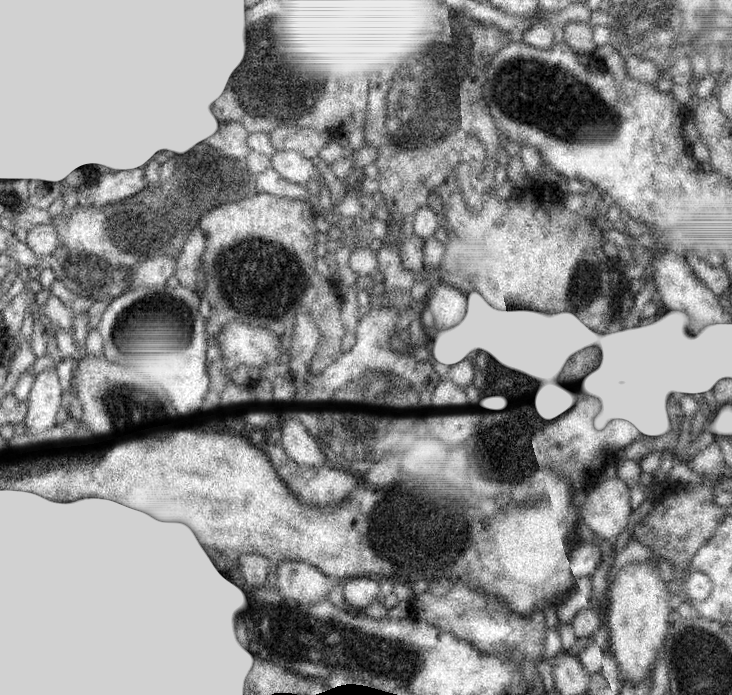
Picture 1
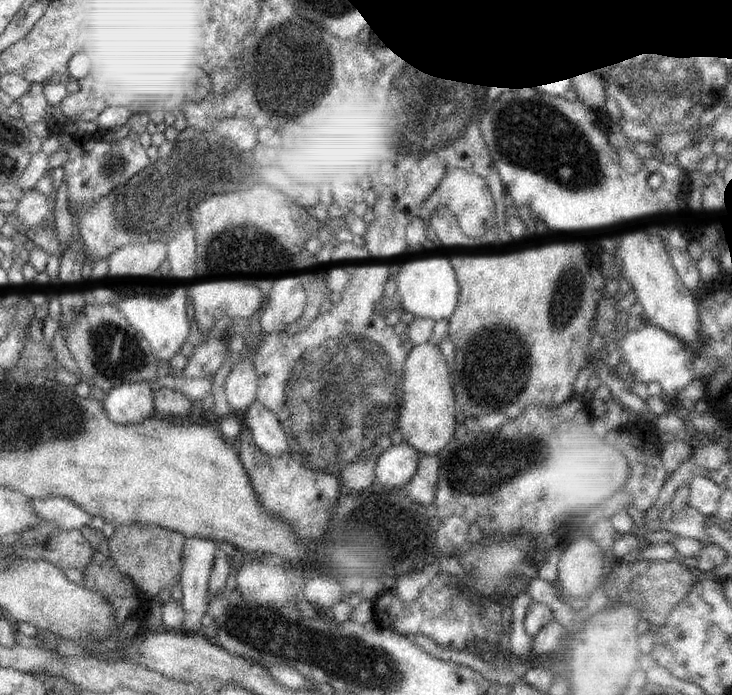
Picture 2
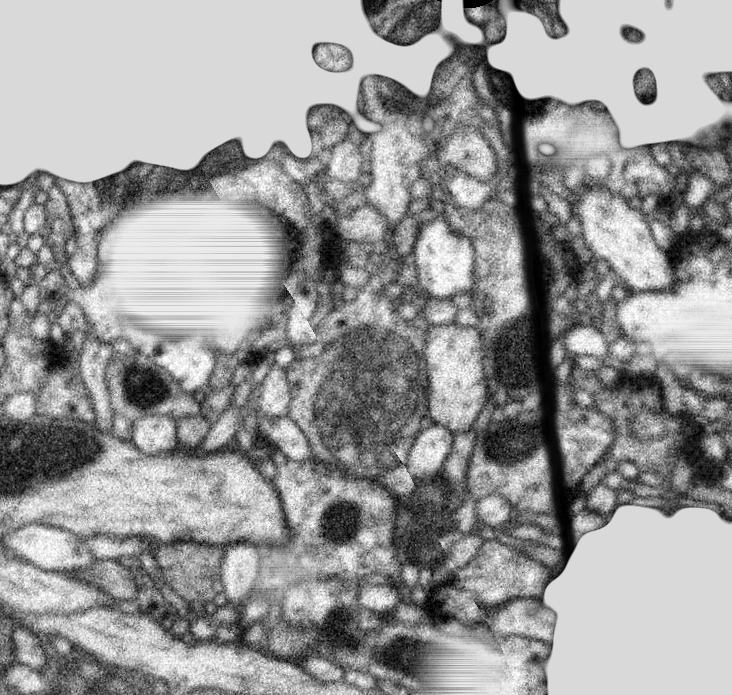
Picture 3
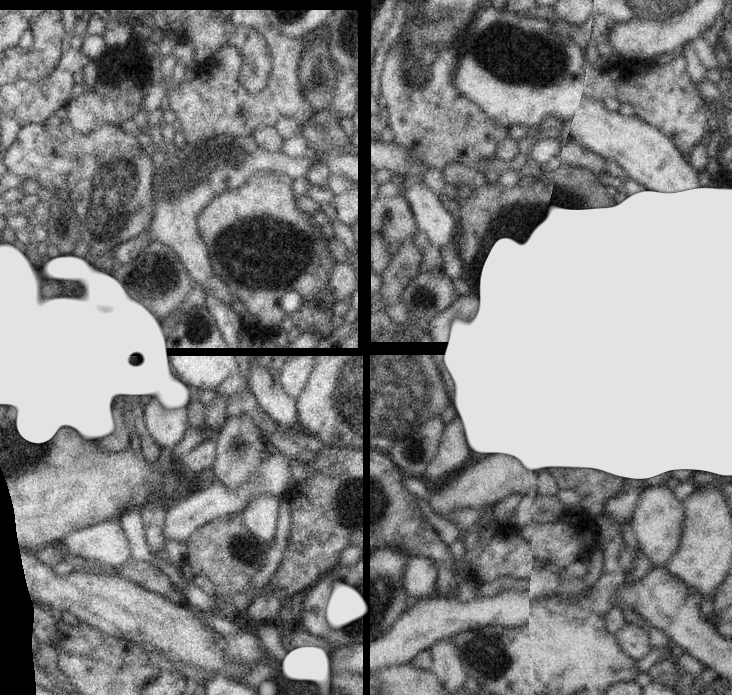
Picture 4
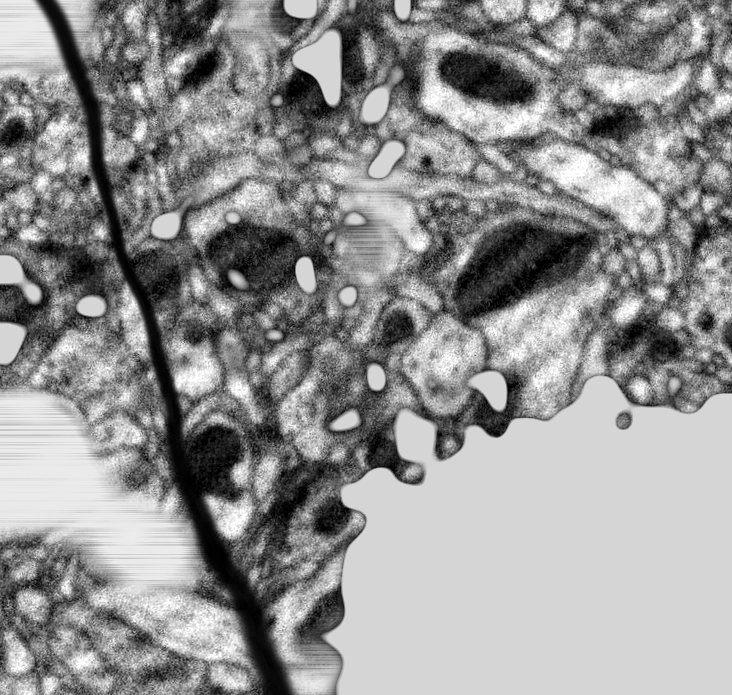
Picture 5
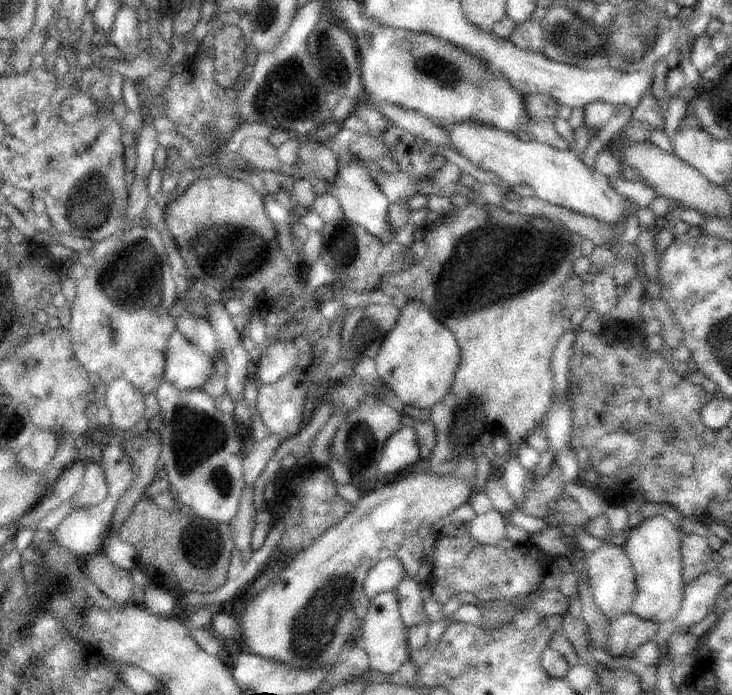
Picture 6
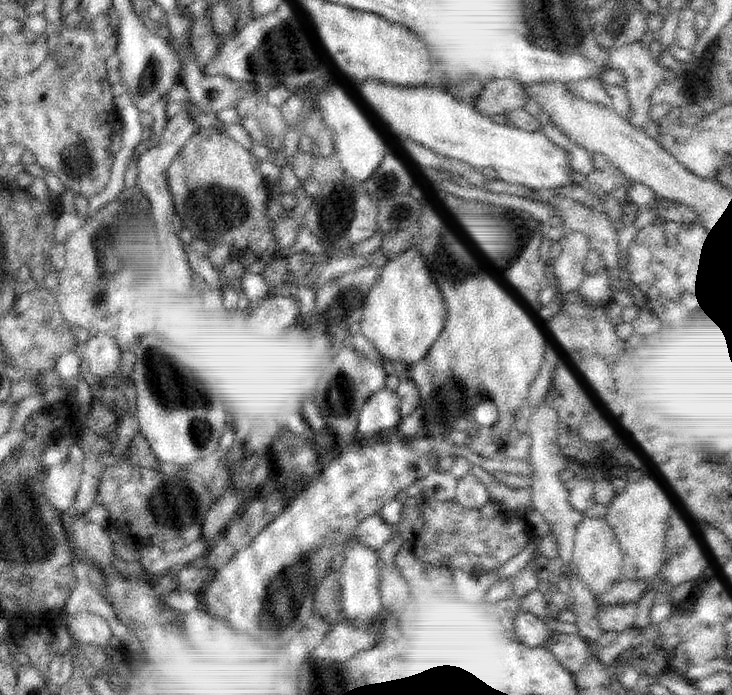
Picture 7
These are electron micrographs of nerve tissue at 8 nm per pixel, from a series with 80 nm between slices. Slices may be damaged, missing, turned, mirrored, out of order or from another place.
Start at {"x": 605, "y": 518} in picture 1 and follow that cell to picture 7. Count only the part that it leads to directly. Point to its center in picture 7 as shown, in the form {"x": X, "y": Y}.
{"x": 598, "y": 559}

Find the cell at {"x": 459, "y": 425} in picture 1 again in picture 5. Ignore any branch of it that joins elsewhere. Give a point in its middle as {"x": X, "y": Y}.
{"x": 446, "y": 362}

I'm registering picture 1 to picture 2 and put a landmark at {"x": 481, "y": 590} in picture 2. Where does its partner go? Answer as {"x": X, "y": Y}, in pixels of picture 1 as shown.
{"x": 515, "y": 572}

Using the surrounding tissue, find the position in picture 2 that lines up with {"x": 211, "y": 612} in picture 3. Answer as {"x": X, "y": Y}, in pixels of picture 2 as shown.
{"x": 164, "y": 594}

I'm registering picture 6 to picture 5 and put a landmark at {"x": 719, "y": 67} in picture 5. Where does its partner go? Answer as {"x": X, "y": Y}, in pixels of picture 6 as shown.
{"x": 694, "y": 72}

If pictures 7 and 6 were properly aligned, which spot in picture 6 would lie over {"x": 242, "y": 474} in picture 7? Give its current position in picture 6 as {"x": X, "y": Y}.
{"x": 263, "y": 512}

